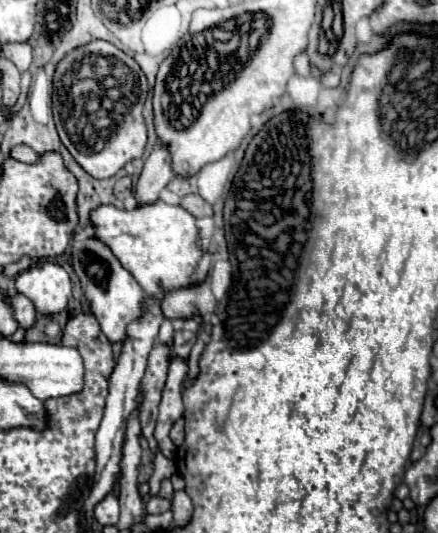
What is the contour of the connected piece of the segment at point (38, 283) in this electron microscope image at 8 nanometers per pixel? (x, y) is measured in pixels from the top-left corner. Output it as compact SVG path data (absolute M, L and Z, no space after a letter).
M45 261L39 263L39 267L29 267L17 275L17 291L27 295L39 313L55 315L67 307L71 279L61 265Z

